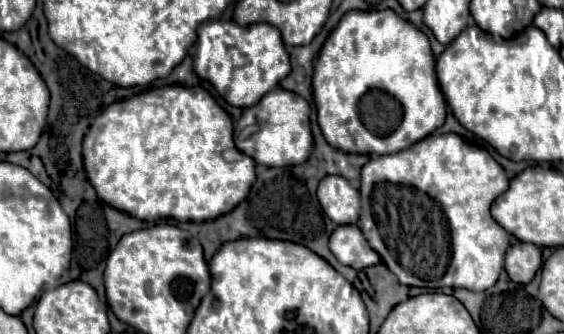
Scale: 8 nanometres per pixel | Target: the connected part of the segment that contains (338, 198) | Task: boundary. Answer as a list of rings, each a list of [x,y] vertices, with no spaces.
[[[325,176],[319,182],[317,198],[323,212],[335,224],[355,224],[359,220],[359,192],[343,176]]]

